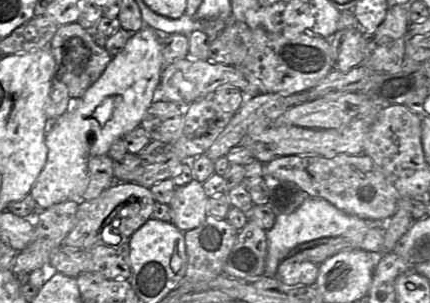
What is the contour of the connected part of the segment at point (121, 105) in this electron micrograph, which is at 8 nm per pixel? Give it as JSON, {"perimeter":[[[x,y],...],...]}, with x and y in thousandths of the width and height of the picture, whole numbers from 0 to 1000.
{"perimeter":[[[337,83],[323,102],[307,109],[288,162],[279,175],[260,188],[244,234],[228,257],[228,264],[200,297],[195,314],[184,327],[184,337],[172,350],[170,347],[163,350],[163,333],[160,333],[160,353],[156,366],[149,376],[144,376],[140,386],[128,393],[123,403],[119,403],[116,426],[112,429],[105,449],[105,469],[107,469],[107,482],[112,492],[109,528],[70,630],[70,640],[74,653],[79,657],[79,663],[84,667],[91,693],[105,693],[128,673],[137,673],[151,663],[163,663],[163,660],[165,663],[191,663],[191,644],[198,634],[198,624],[207,597],[207,578],[205,578],[207,521],[216,515],[249,508],[256,482],[260,479],[265,465],[270,465],[277,455],[286,455],[293,439],[307,432],[309,426],[314,426],[321,416],[328,416],[328,403],[347,350],[363,327],[363,320],[367,320],[365,290],[372,277],[372,257],[374,257],[377,234],[379,234],[379,195],[377,195],[377,168],[374,168],[370,112],[360,96]]]}

